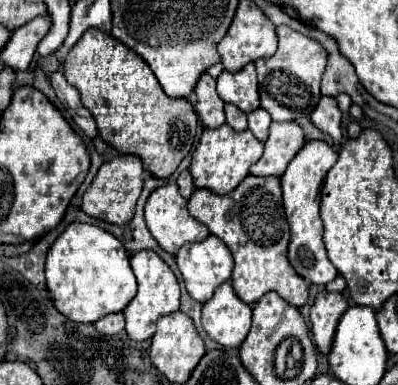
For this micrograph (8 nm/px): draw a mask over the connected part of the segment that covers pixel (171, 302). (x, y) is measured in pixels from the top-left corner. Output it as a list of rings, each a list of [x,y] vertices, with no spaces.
[[[143,250],[141,254],[133,254],[131,256],[131,268],[133,274],[137,278],[137,296],[129,302],[129,308],[125,308],[125,318],[127,318],[127,334],[131,340],[135,342],[143,342],[143,340],[151,340],[155,334],[155,324],[161,316],[171,314],[175,310],[179,310],[179,282],[175,278],[175,274],[171,272],[171,268],[155,254],[155,252],[147,252]]]

